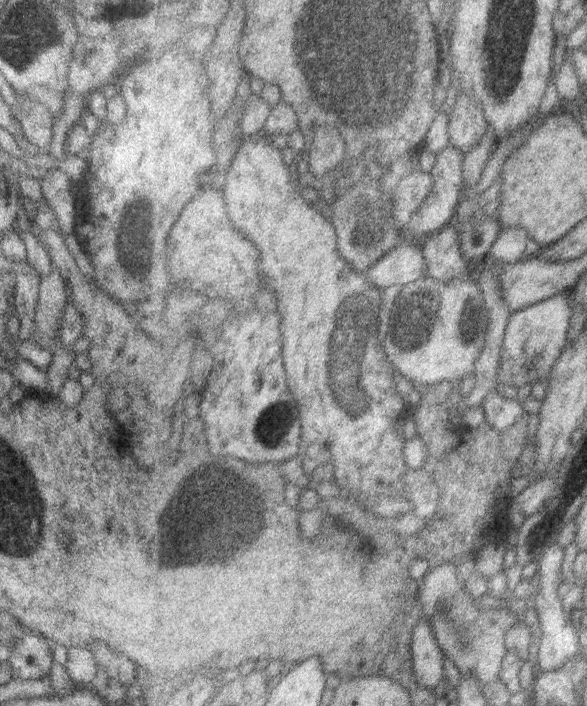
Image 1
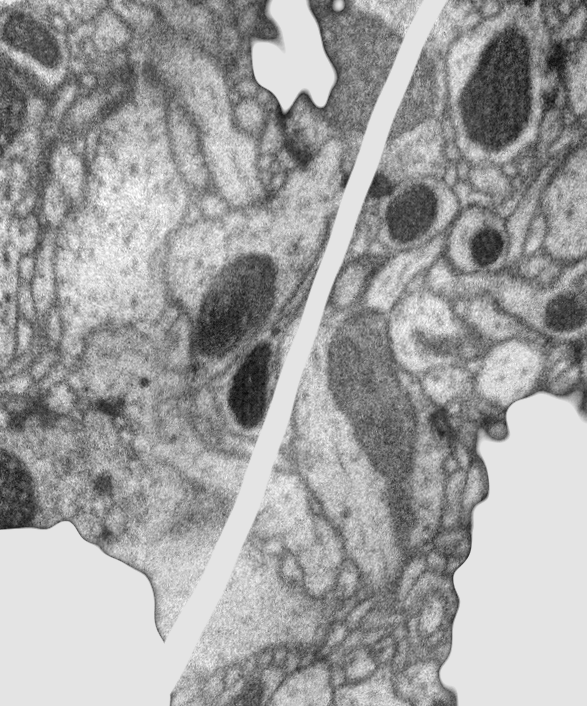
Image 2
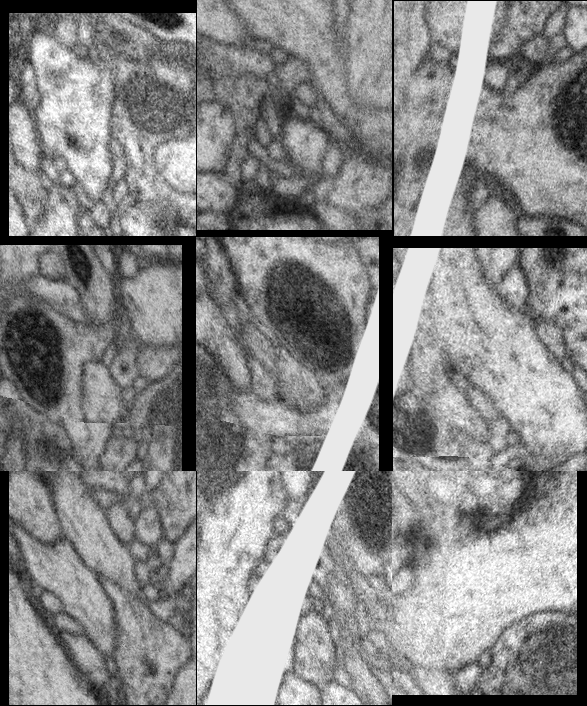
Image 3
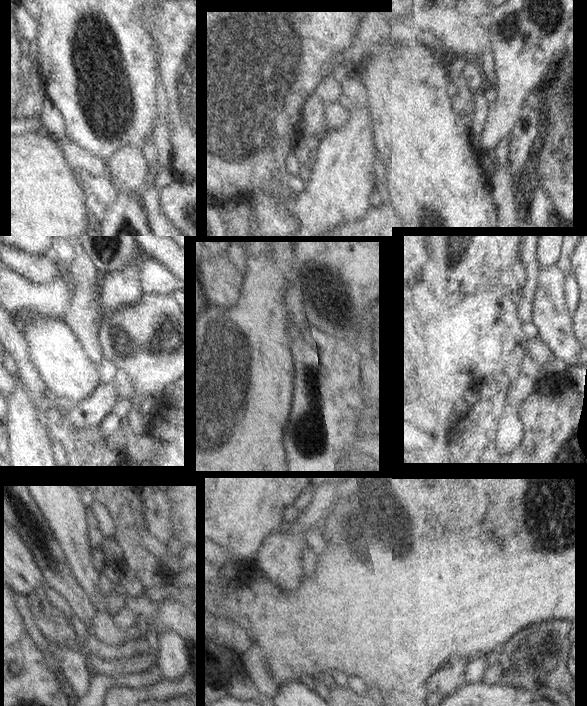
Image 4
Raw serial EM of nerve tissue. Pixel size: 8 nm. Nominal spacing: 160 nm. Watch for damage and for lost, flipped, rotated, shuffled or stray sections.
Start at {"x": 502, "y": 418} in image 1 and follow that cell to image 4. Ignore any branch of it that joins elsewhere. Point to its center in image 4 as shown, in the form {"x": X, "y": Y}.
{"x": 88, "y": 413}

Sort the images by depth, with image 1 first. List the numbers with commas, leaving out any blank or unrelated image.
1, 4, 2, 3

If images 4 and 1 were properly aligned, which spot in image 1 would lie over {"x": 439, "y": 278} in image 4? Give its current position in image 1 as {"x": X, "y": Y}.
{"x": 156, "y": 299}

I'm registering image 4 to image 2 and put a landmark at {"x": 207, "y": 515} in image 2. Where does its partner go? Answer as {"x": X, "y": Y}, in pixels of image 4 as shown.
{"x": 377, "y": 513}

